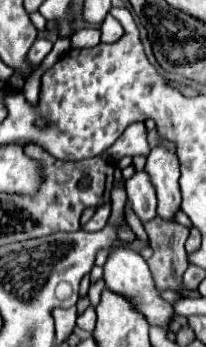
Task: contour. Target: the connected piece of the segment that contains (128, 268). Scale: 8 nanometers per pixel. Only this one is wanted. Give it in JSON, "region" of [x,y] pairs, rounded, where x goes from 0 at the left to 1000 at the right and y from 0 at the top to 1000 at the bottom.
{"region":[[[597,700],[549,706],[529,723],[529,741],[510,752],[510,769],[500,769],[500,804],[510,804],[519,833],[587,844],[646,867],[665,879],[665,890],[714,914],[723,937],[772,937],[772,942],[811,948],[811,931],[840,914],[840,885],[772,856],[772,839],[752,833],[714,752],[665,723],[646,723],[626,706],[597,706]]]}

